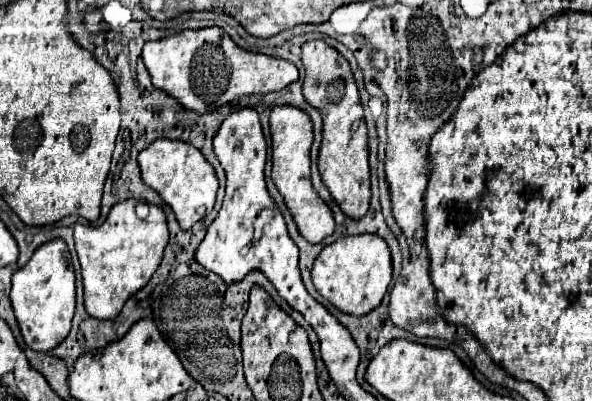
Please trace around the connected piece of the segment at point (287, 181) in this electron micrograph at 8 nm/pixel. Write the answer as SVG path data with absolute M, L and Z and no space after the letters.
M290 105L274 107L270 113L270 135L272 135L272 181L278 187L288 211L292 213L300 235L308 243L322 243L324 237L334 231L334 217L328 205L318 197L310 183L310 145L312 145L312 121L306 111Z

